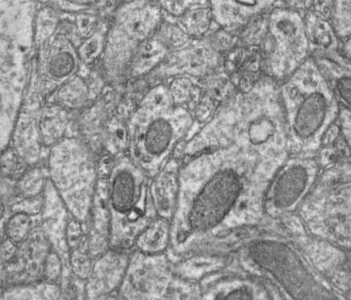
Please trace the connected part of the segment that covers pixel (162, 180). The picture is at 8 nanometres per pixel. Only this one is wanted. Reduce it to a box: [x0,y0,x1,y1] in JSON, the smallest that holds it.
[149,157,179,220]

